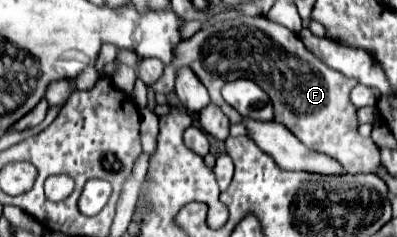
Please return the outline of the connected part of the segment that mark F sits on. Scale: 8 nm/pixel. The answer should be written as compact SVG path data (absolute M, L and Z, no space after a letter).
M235 17L203 27L193 37L183 39L177 45L173 65L165 67L165 73L151 85L151 89L155 93L171 93L175 69L179 65L193 67L207 91L217 83L217 79L223 81L223 77L225 81L255 81L271 97L275 119L283 123L305 147L337 159L345 171L373 173L379 165L377 145L357 133L357 115L353 103L349 101L349 93L357 81L313 57L305 49L303 41L283 25L269 21L267 17Z

